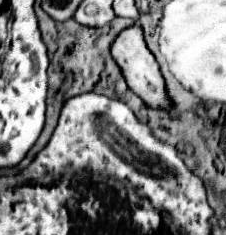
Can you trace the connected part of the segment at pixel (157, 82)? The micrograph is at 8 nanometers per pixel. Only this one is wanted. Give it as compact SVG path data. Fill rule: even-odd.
M130 25L126 29L122 29L116 39L112 41L110 47L110 55L116 61L116 65L120 67L128 87L148 105L148 107L170 107L168 95L166 95L166 85L164 85L164 77L158 69L158 63L154 59L154 55L148 51L146 43L144 43L144 35L142 35L142 27L140 25Z

